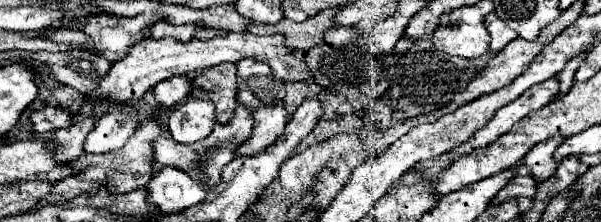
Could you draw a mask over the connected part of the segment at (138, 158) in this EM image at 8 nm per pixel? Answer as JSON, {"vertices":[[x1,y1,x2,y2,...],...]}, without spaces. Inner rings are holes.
{"vertices":[[142,120,142,124,134,132,134,136,128,138,124,148,114,150,114,152,106,152,106,154,82,154,72,164,82,170,80,176,84,180,98,180,100,184,110,188,110,192,124,194,124,192,144,188,152,180,152,174,154,174,154,172,150,172,150,164,154,164,154,146,152,146,152,142,158,140,160,132,162,132,162,128,156,120]]}

